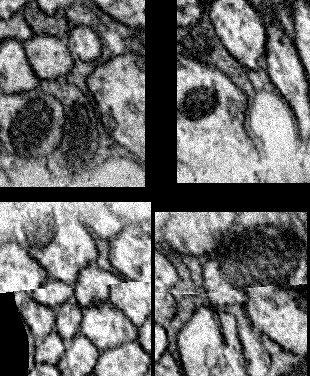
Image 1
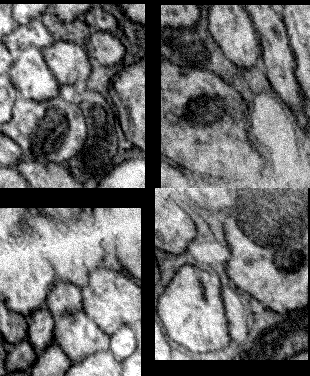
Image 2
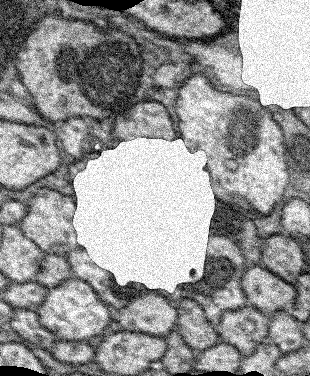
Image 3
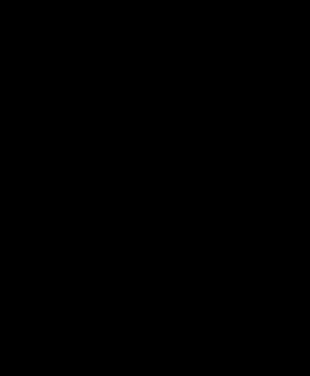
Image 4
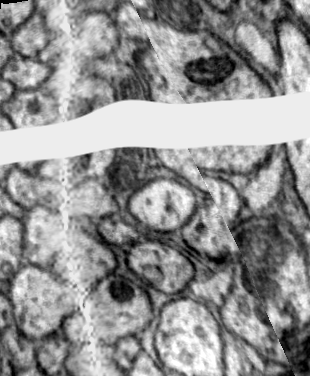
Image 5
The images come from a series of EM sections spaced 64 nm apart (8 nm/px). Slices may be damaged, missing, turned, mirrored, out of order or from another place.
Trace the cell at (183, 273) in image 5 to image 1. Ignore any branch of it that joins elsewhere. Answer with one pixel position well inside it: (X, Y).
(140, 257)

